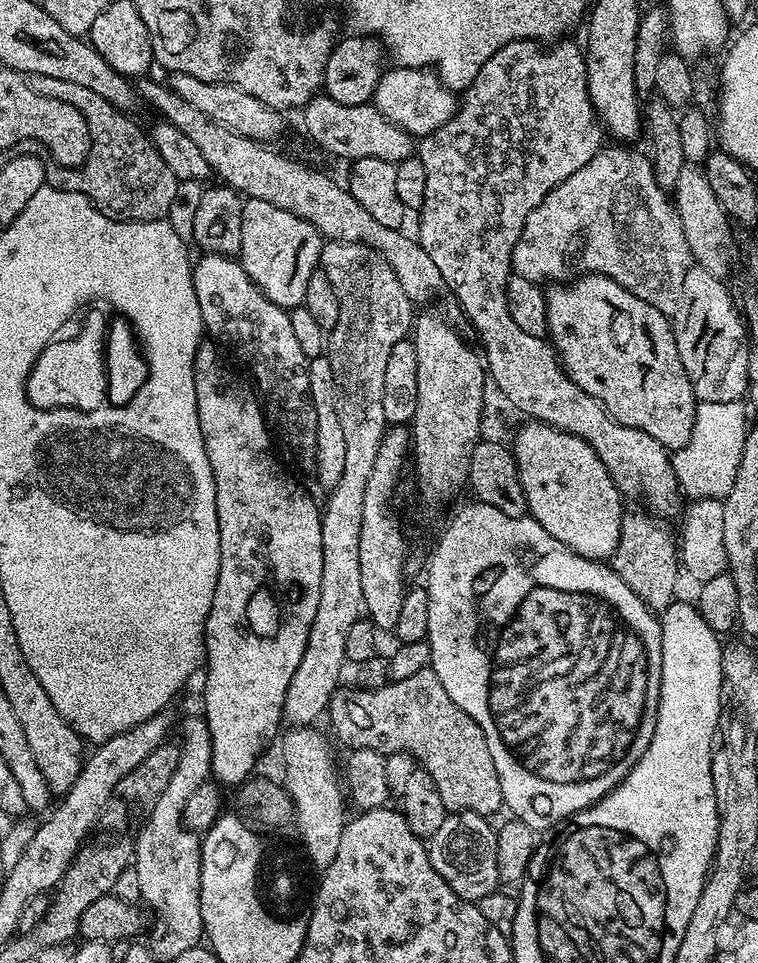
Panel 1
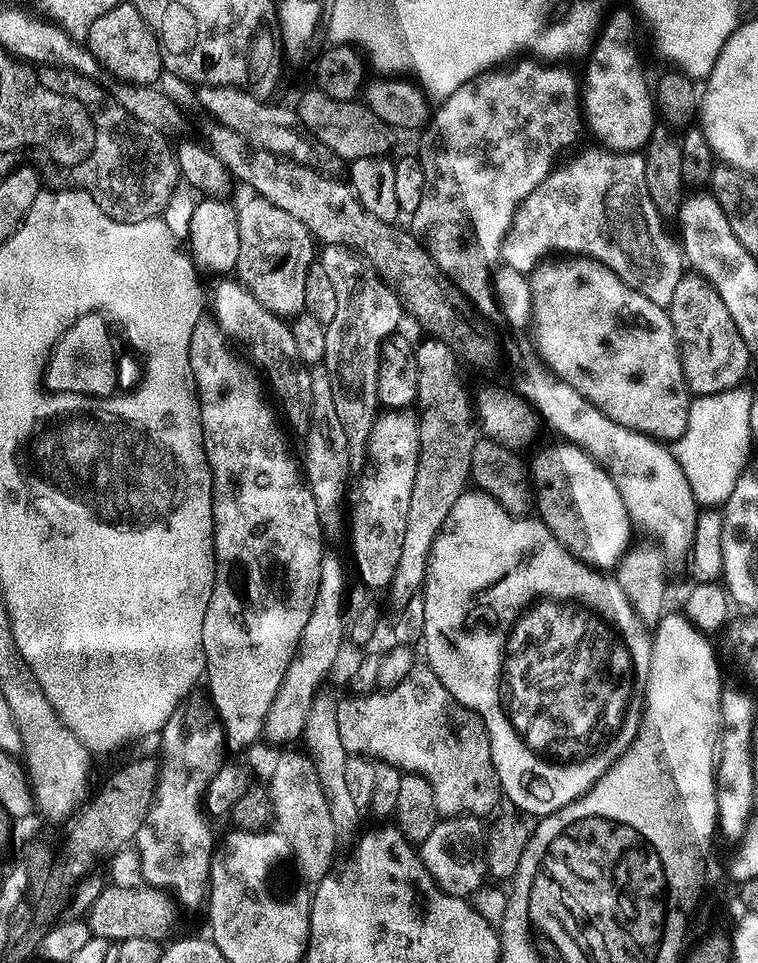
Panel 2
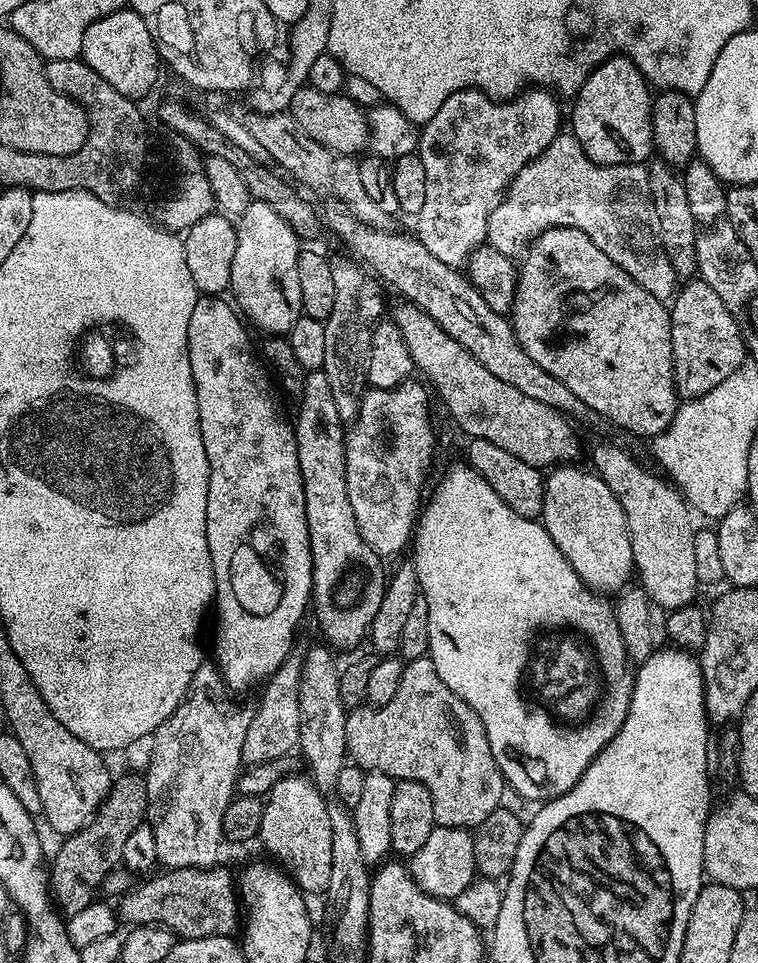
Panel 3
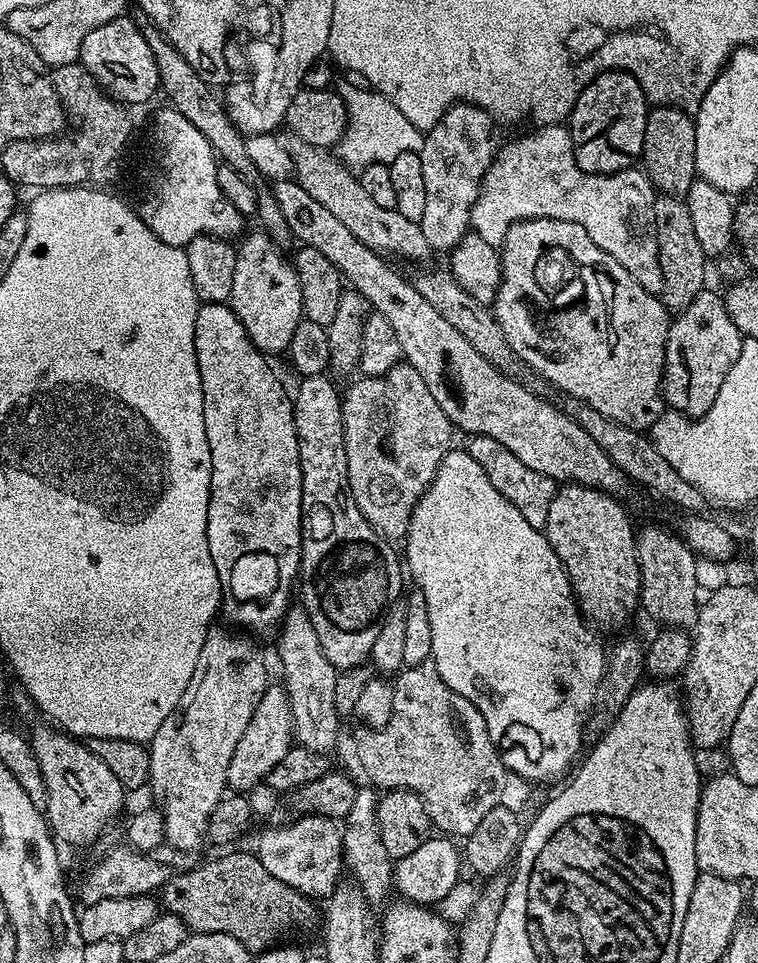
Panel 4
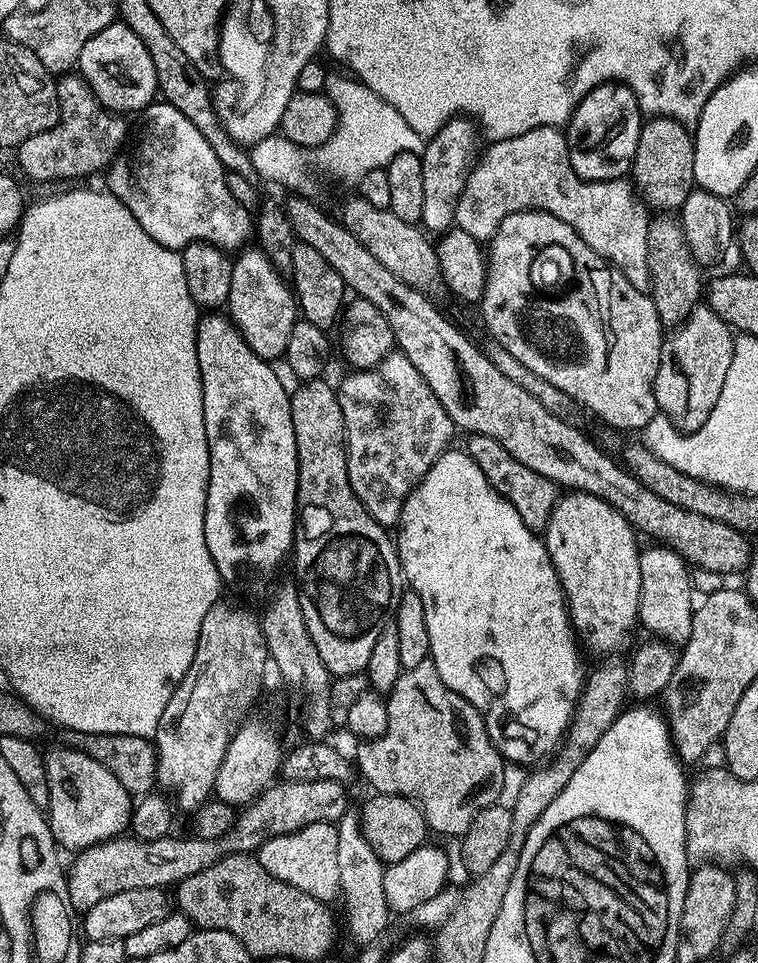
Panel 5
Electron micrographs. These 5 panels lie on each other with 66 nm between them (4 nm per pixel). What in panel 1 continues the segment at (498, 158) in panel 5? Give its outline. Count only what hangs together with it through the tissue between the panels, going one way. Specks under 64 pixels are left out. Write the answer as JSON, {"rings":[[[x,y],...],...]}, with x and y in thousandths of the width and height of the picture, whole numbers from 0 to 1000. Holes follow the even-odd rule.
{"rings":[[[834,152],[802,153],[793,153],[765,177],[757,177],[752,185],[727,195],[718,202],[718,209],[699,218],[675,261],[675,281],[682,287],[708,293],[718,293],[722,287],[728,293],[743,292],[744,281],[755,277],[776,285],[802,287],[885,330],[894,305],[900,305],[905,280],[914,273],[912,258],[901,242],[900,226],[891,211],[868,193],[859,165],[851,159],[848,162],[838,158],[831,154]]]}

